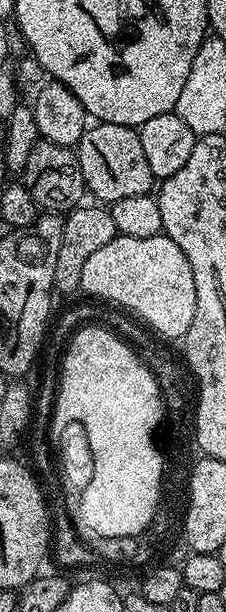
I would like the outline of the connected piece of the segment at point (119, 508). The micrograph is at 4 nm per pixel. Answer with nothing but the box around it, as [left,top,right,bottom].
[54,331,160,535]

